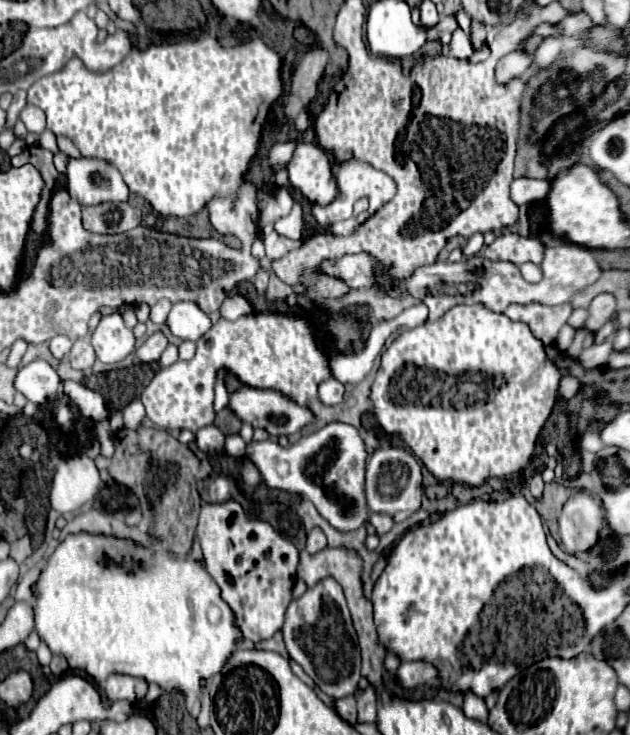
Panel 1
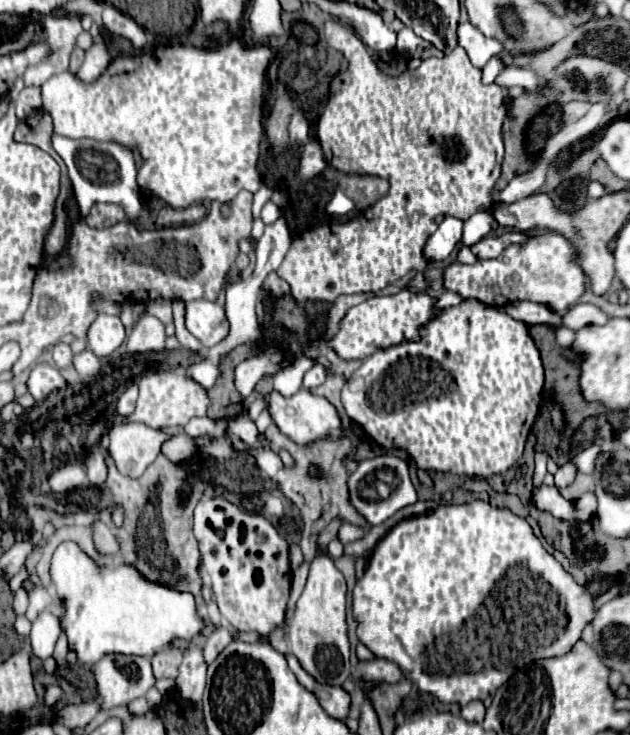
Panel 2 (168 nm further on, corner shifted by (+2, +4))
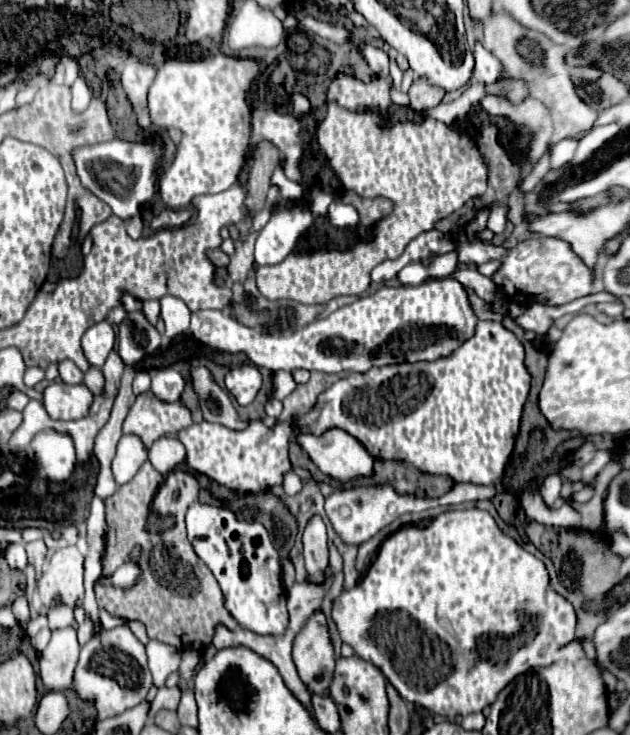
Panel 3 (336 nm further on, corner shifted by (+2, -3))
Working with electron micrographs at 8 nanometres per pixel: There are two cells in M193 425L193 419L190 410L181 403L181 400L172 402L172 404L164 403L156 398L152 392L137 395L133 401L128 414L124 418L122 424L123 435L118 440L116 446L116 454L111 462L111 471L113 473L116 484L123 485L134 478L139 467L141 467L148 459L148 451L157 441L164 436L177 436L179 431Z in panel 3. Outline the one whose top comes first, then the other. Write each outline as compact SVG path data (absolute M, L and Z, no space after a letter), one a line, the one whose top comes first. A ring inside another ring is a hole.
M152 392L137 395L122 424L123 434L138 437L147 450L164 436L177 436L179 431L193 425L190 410L181 400L164 403Z
M123 434L118 440L116 454L111 462L111 471L116 484L123 485L134 478L139 467L148 459L148 451L141 440L130 434Z

